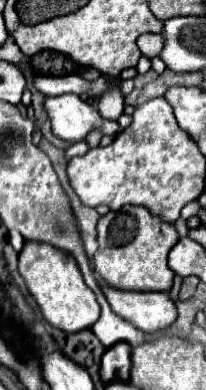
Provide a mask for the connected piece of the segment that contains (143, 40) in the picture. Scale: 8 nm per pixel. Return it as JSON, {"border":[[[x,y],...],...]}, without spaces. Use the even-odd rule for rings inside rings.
{"border":[[[160,33],[143,34],[141,38],[137,39],[137,46],[143,52],[143,56],[147,56],[147,58],[159,56],[163,50],[163,36]]]}

